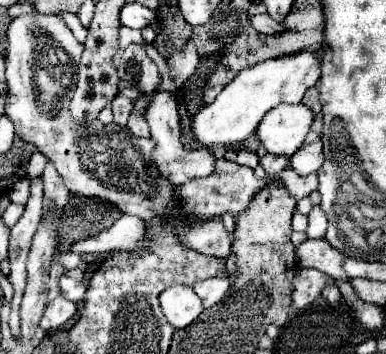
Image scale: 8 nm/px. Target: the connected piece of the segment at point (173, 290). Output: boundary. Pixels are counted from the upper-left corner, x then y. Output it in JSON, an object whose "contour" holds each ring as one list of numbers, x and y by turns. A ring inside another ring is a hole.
{"contour":[[187,285,167,287,161,293,159,301,161,301,161,307,163,307,163,315,167,317,167,321,175,329,183,329,183,327,191,325,199,317,199,313,203,311,201,299]]}

